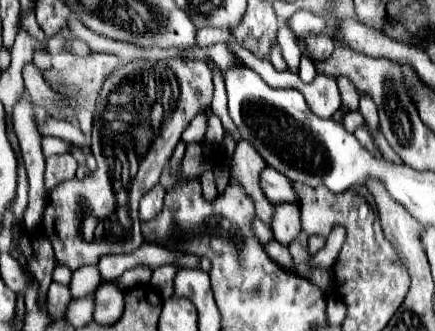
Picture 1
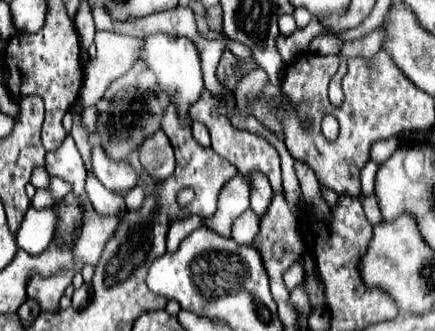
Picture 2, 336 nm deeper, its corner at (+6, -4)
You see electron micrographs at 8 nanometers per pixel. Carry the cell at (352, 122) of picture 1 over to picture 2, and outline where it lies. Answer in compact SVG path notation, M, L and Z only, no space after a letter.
M385 138L385 140L377 140L373 146L371 146L371 160L375 164L383 164L395 150L399 148L399 138Z

